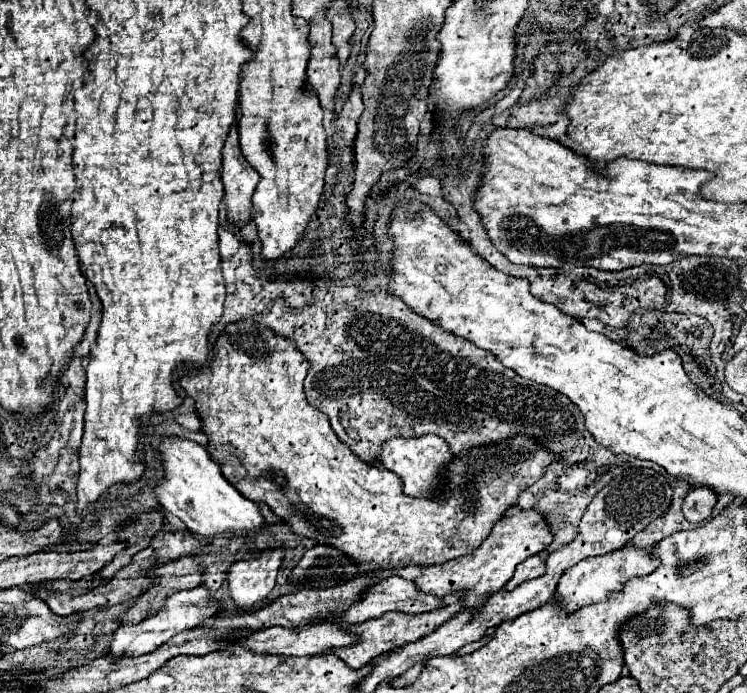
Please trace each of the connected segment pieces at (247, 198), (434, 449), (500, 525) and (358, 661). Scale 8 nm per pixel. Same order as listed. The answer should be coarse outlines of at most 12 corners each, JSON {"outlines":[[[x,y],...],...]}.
{"outlines":[[[238,117],[222,149],[230,223],[252,217],[256,169],[238,145]],[[436,435],[392,437],[378,463],[404,493],[434,497],[452,451]],[[536,509],[500,519],[472,553],[414,583],[466,609],[512,579],[554,535]],[[464,603],[386,613],[352,625],[358,645],[334,653],[352,669],[440,629]]]}

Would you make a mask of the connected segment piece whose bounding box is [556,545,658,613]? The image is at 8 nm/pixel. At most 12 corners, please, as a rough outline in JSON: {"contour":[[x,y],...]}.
{"contour":[[626,545],[562,575],[564,609],[606,601],[628,579],[658,567],[652,551]]}

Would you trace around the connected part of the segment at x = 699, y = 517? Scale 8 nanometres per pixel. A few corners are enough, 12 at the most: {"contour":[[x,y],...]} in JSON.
{"contour":[[696,487],[684,501],[684,517],[702,523],[710,517],[718,495]]}

